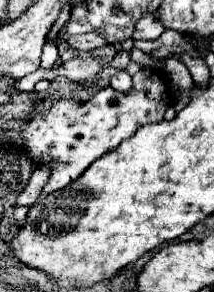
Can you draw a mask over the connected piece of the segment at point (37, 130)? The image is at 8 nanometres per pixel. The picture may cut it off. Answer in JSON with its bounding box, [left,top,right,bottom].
[21,76,169,192]

